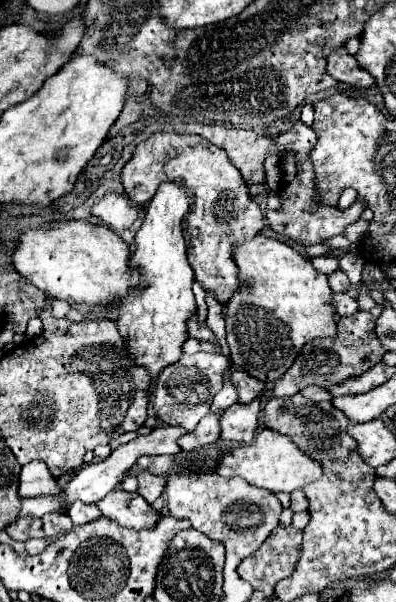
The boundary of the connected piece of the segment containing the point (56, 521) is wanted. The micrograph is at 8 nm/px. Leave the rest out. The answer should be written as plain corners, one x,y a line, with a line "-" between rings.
50,512
50,514
44,514
42,516
42,522
44,522
44,532
50,540
54,540
58,534
64,534
64,532
70,532
74,528
72,520
66,516
66,514
60,514
60,512

